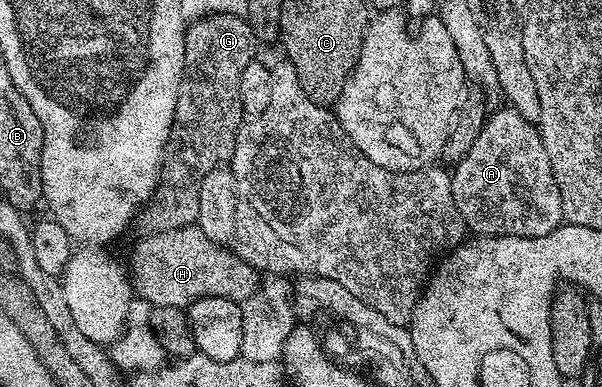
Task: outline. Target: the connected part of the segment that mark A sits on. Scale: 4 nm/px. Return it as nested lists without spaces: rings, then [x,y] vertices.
[[[502,106],[499,112],[491,111],[486,117],[486,124],[480,130],[479,137],[472,144],[471,150],[464,155],[462,161],[453,165],[450,177],[452,186],[452,198],[456,202],[456,210],[460,210],[462,221],[474,236],[519,236],[520,238],[540,238],[550,232],[555,232],[559,224],[563,223],[562,203],[560,202],[560,190],[556,186],[556,178],[552,174],[552,166],[548,162],[548,150],[544,150],[544,142],[538,133],[535,121],[524,119],[516,109]]]

